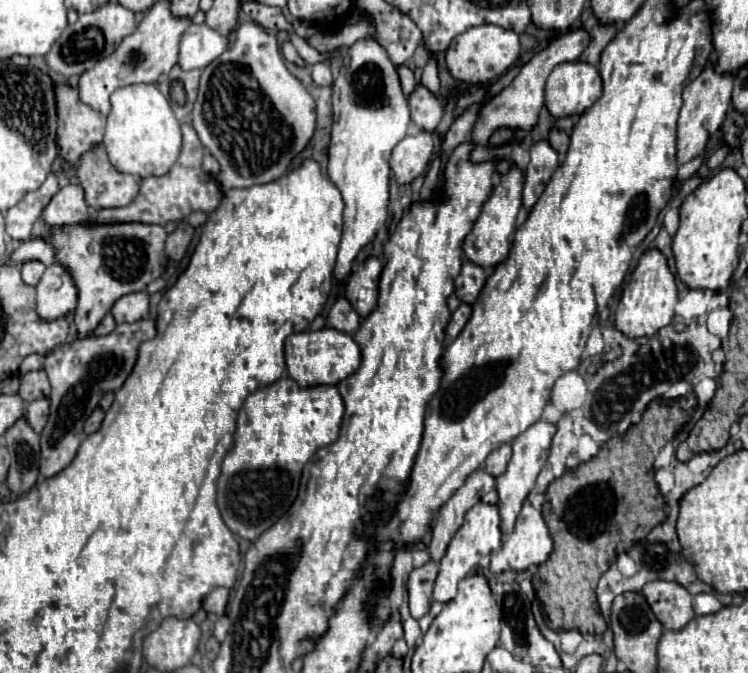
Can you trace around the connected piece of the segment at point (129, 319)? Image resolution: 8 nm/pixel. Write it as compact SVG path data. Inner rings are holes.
M138 291L138 293L128 293L120 297L114 307L112 315L116 323L134 323L140 319L148 317L148 293Z

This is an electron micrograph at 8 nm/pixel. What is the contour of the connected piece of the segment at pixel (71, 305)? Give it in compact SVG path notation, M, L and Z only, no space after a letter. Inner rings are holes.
M58 263L46 269L40 283L36 285L36 295L38 295L36 311L44 321L68 315L70 311L76 309L78 301L78 289L70 271Z

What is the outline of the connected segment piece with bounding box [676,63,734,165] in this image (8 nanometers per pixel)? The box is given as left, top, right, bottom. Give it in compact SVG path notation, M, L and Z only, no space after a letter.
M712 63L706 65L706 69L684 87L684 105L678 117L678 141L676 141L676 159L678 163L688 163L690 159L704 153L708 139L720 129L720 125L726 119L726 111L730 107L730 95L732 95L732 75L718 75L712 69Z

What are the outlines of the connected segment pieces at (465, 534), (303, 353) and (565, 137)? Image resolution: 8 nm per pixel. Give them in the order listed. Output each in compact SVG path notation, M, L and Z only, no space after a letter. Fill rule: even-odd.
M476 503L464 517L464 525L458 529L458 533L454 535L454 539L450 541L444 559L440 561L440 571L438 571L438 579L434 583L434 601L450 601L456 595L458 589L458 581L464 579L480 561L480 557L494 553L496 549L500 549L502 543L502 531L500 531L500 513L498 507L494 503Z
M318 329L318 331L302 331L292 333L284 345L288 373L302 387L310 385L336 385L346 379L360 367L360 347L352 335L336 331L336 329Z
M552 129L548 141L560 153L560 163L562 163L564 161L564 155L566 155L566 151L570 147L570 135L566 131L562 131L562 129Z

